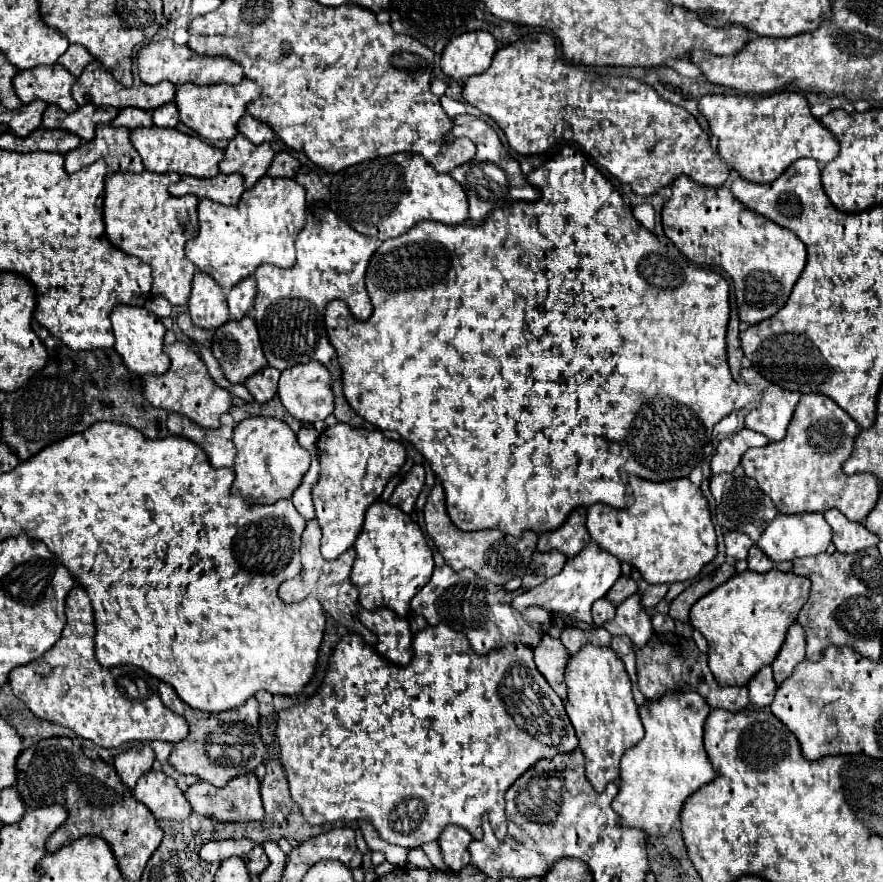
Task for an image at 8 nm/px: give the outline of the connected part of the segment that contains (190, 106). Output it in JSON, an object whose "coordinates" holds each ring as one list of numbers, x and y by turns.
{"coordinates":[[243,78,237,86,229,86,225,82,213,86,197,86,197,84,181,84,177,88,175,106,179,110,179,120,195,130,205,140,231,140,237,136,237,122,245,114,249,102,253,102,261,94,261,86,253,80]]}

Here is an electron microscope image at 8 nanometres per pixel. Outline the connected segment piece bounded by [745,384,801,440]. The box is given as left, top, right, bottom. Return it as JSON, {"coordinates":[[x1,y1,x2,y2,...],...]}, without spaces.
{"coordinates":[[771,384,761,396,761,404,745,416,747,428,765,434,769,440,783,440,799,398,801,394]]}

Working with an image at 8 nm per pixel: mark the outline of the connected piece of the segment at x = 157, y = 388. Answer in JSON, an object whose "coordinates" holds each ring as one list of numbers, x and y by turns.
{"coordinates":[[175,342,165,346,165,354,171,358,171,368,163,376,143,376,143,394,145,400,151,406,157,406,167,412,183,414,191,422,203,426,203,428,217,428,219,426,219,416,229,412,233,396,217,386,213,378,207,372,207,366,203,360,191,350,189,344,185,342]]}

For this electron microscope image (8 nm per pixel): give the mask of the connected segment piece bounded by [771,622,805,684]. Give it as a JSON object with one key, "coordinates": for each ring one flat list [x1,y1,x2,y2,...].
{"coordinates":[[795,622,787,632,787,640,785,640,781,652,777,654,777,658,771,664,775,682,781,684,785,678,789,678,791,672,795,670,795,666,803,660,805,660,805,630,801,628,799,622]]}

